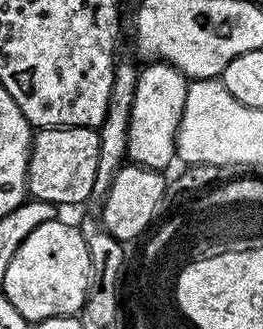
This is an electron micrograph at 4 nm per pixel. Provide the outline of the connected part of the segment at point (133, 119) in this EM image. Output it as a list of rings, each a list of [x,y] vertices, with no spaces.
[[[162,60],[152,61],[139,70],[133,112],[129,116],[127,157],[136,166],[166,171],[166,166],[177,158],[179,125],[185,108],[189,79],[175,66]]]

